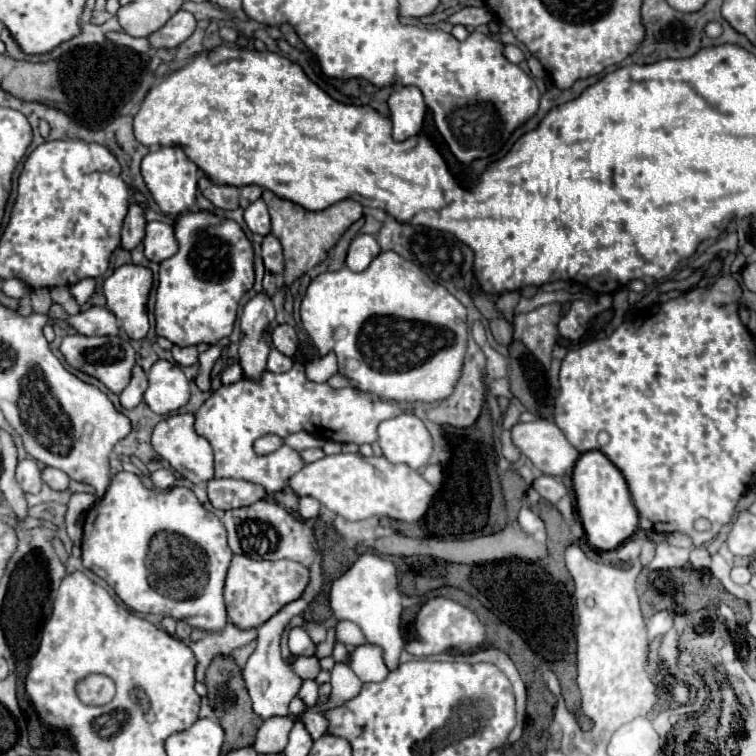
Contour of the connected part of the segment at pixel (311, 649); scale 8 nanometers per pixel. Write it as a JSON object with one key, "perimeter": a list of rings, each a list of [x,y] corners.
{"perimeter":[[[293,628],[289,632],[289,650],[293,656],[315,656],[315,642],[303,628]]]}

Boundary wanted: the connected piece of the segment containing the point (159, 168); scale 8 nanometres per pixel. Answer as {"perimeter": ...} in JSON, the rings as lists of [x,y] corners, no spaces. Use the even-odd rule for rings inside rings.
{"perimeter":[[[161,146],[151,150],[141,162],[141,174],[165,214],[181,214],[187,212],[197,202],[197,172],[199,168],[185,156],[181,146]]]}

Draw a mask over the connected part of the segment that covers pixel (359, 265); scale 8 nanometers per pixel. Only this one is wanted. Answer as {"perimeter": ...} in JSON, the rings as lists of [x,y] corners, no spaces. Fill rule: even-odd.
{"perimeter":[[[359,234],[353,238],[351,246],[349,246],[349,252],[347,252],[347,268],[355,270],[355,272],[361,272],[365,270],[371,260],[381,252],[377,240],[371,236],[371,234]]]}

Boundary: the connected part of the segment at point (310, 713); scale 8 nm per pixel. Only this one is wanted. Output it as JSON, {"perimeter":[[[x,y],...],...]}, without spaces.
{"perimeter":[[[307,710],[307,712],[299,714],[297,718],[299,718],[299,722],[305,726],[305,730],[309,732],[309,736],[311,736],[313,740],[317,740],[319,736],[323,736],[325,730],[327,730],[327,720],[325,720],[325,716],[321,716],[321,714],[315,712],[315,710]]]}

